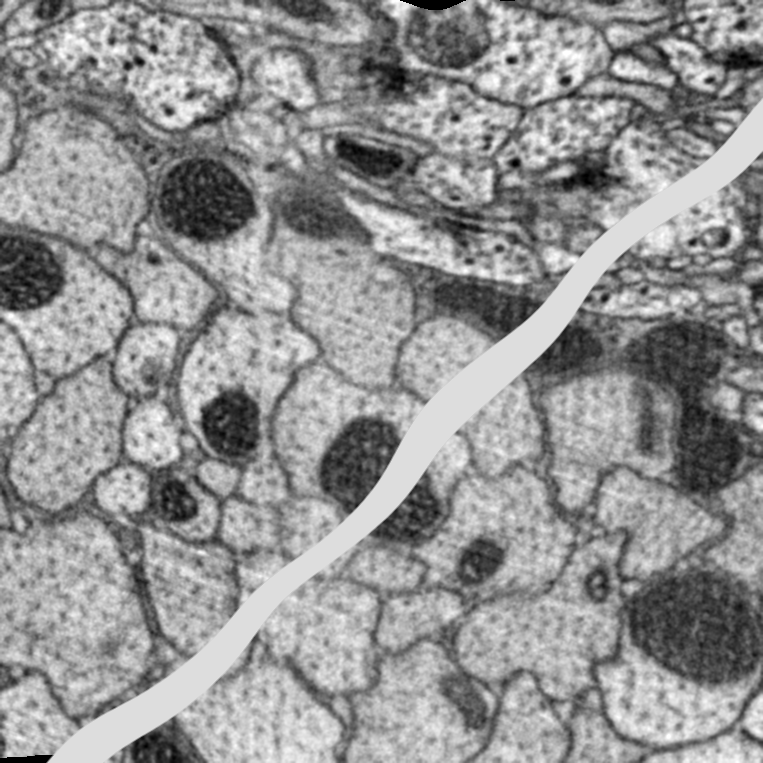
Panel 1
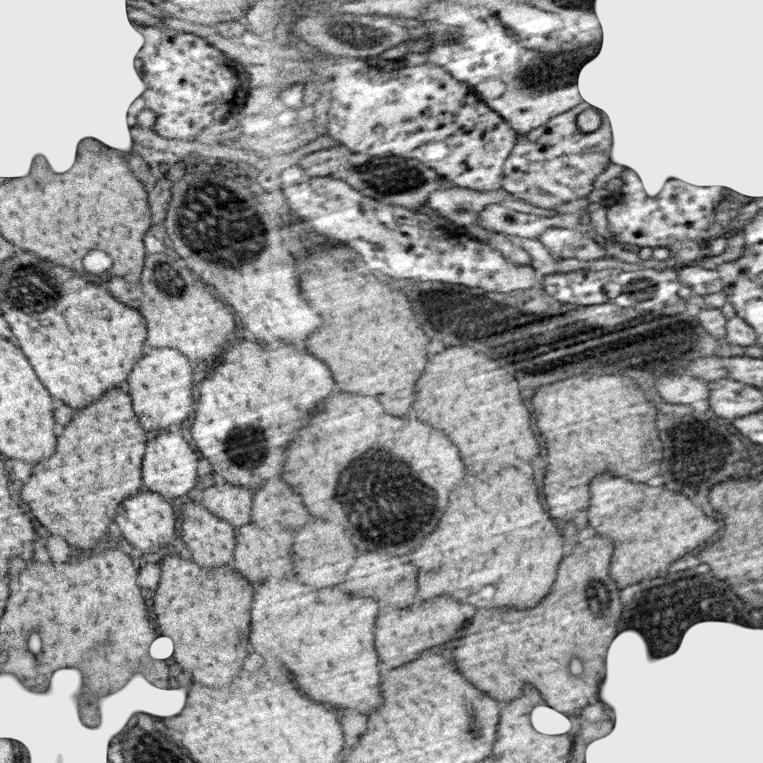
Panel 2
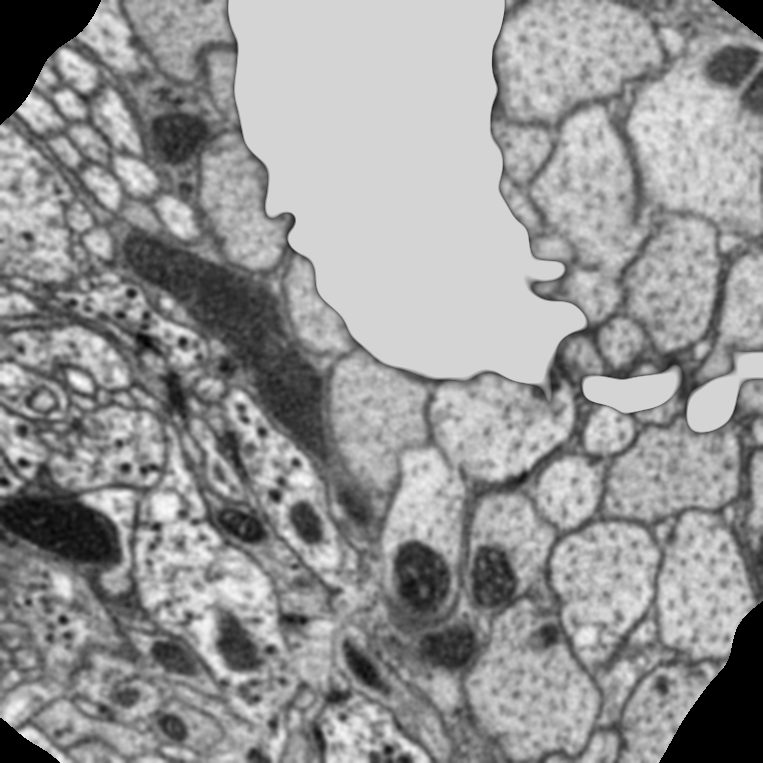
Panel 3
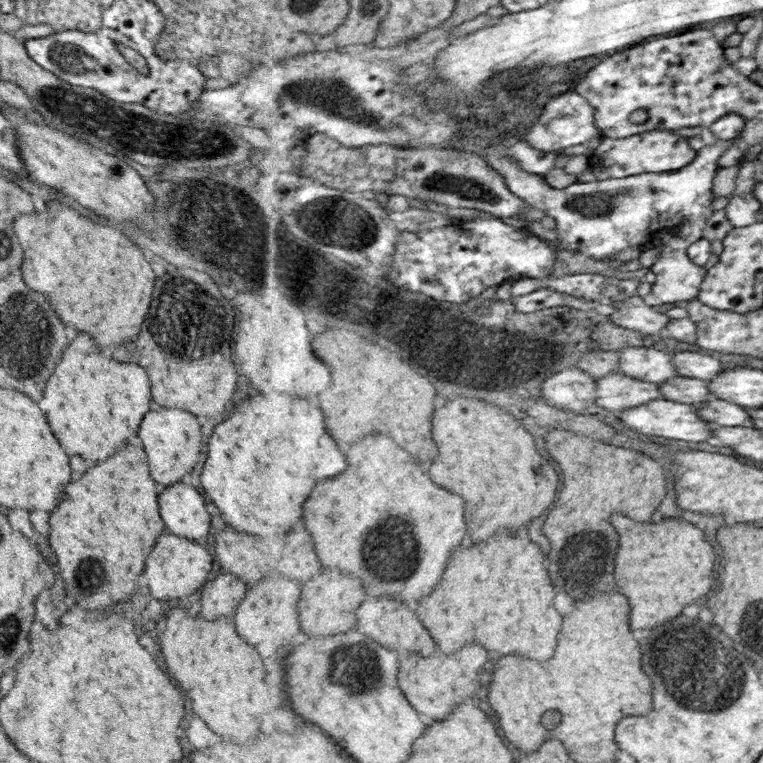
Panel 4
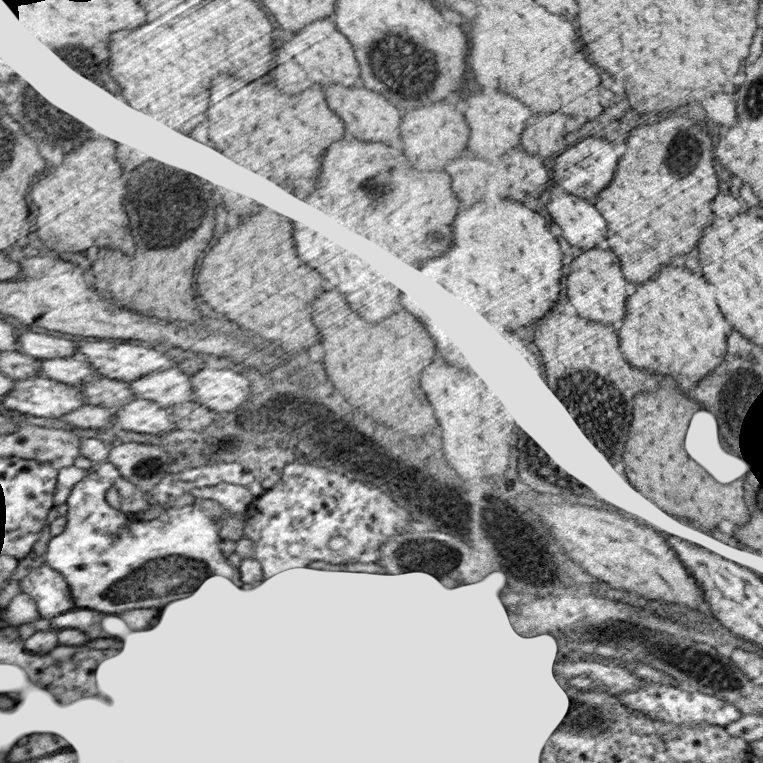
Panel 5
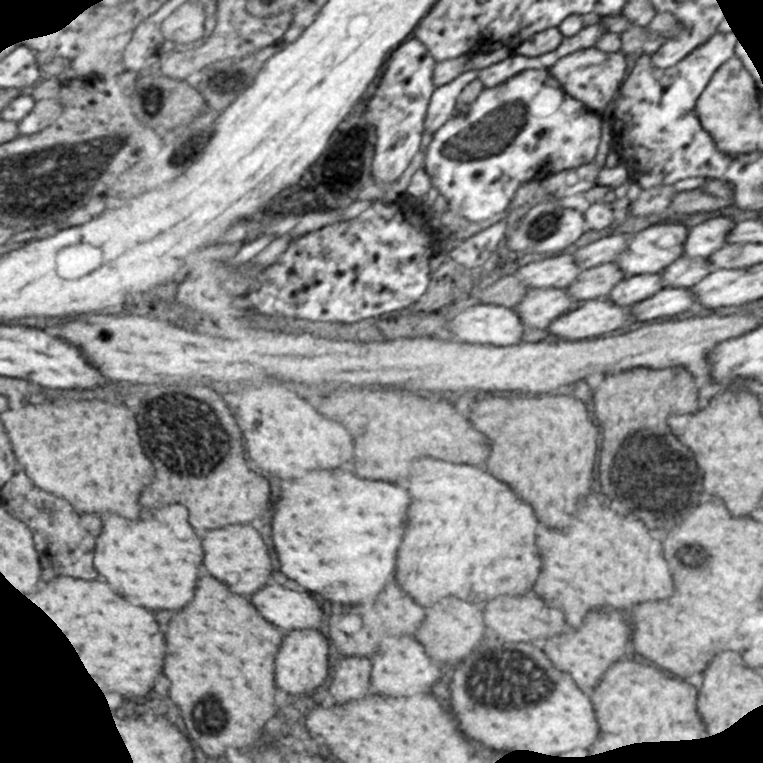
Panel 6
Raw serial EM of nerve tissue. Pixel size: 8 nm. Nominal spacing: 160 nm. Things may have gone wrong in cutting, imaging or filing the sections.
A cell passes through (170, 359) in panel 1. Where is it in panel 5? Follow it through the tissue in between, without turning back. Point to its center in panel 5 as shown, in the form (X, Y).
(595, 286)

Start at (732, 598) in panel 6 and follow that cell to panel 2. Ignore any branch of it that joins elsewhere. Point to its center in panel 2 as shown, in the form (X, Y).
(498, 654)

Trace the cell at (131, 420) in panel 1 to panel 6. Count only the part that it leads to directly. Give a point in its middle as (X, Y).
(280, 608)

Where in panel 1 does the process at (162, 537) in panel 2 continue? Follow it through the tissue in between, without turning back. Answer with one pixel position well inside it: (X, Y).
(125, 490)

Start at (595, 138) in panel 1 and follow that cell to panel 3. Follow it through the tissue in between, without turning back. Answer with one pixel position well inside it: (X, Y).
(115, 445)

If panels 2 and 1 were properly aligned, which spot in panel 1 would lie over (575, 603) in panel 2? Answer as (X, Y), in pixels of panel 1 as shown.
(581, 610)

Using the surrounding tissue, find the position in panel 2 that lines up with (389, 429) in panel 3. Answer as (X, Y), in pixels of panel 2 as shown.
(347, 348)

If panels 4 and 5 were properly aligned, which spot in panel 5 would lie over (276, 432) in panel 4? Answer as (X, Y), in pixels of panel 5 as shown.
(496, 315)

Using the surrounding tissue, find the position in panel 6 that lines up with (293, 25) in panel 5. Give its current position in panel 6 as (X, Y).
(614, 655)

